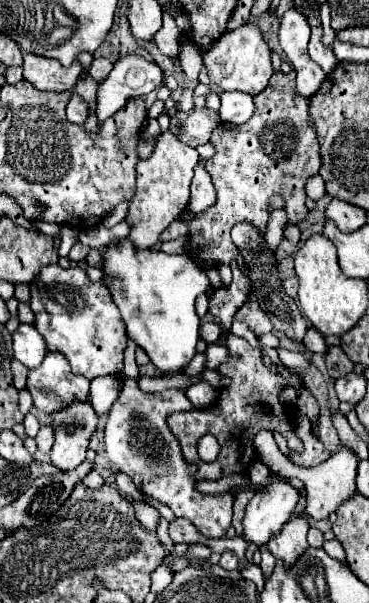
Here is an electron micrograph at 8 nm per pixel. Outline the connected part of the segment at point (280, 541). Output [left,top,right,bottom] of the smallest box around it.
[267,517,309,567]

